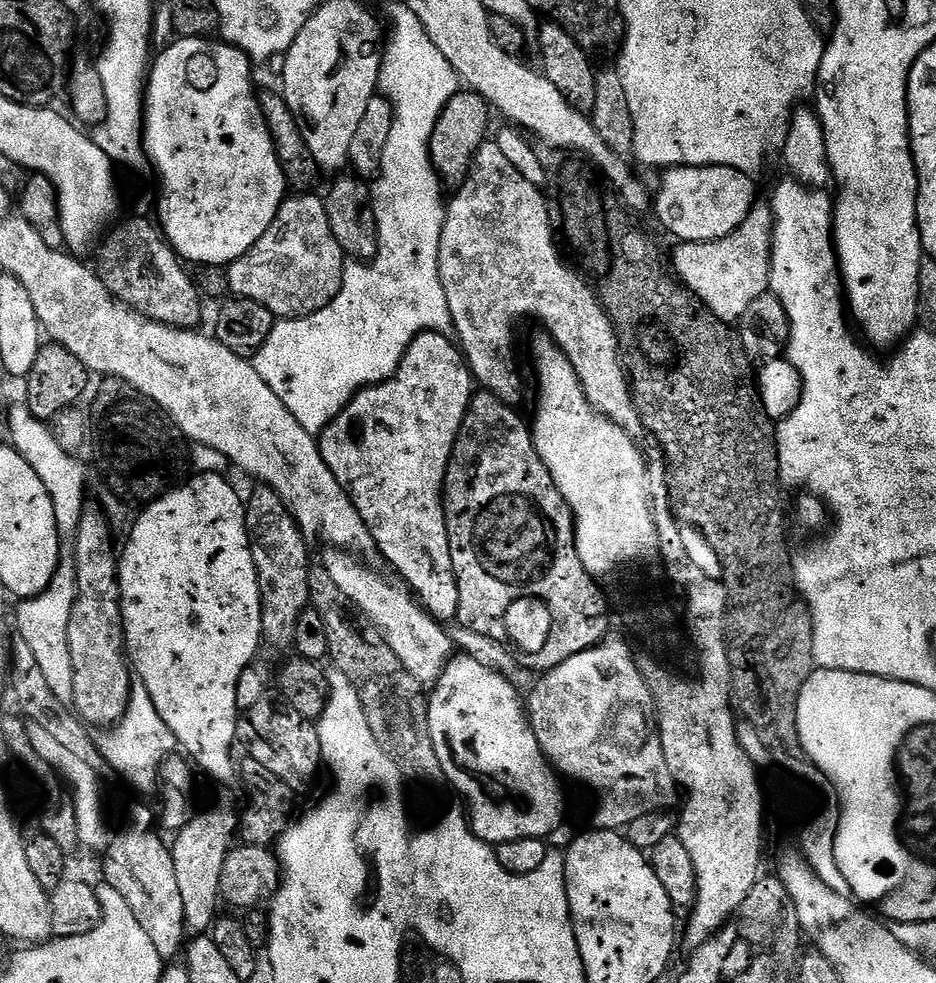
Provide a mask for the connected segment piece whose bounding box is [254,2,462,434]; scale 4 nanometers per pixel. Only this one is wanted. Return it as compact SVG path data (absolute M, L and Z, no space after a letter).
M400 2L400 4L394 5L389 10L388 16L392 19L392 28L390 24L390 31L387 33L386 47L384 49L384 64L386 66L381 67L380 78L384 82L392 80L392 89L387 89L386 92L388 99L392 102L392 125L390 126L390 139L386 141L386 150L382 150L382 166L374 180L376 185L373 183L370 188L372 209L376 215L376 225L378 226L376 258L371 262L345 263L344 277L342 278L342 286L338 295L325 308L309 316L300 316L296 320L277 319L268 340L254 356L254 363L258 374L262 374L264 381L284 400L284 405L290 410L290 414L294 414L294 418L298 418L298 426L302 426L313 434L323 432L348 407L352 399L356 397L357 392L361 392L363 388L371 388L375 384L382 384L384 381L391 379L399 371L400 364L404 361L406 350L412 345L414 338L418 334L423 332L447 333L452 328L450 306L446 302L446 290L442 290L442 278L440 277L440 267L438 266L438 250L440 249L440 235L444 225L446 195L444 196L443 190L445 191L445 189L442 187L440 176L436 173L435 166L432 165L432 152L428 148L428 143L432 141L434 126L438 122L442 110L456 97L457 92L461 91L462 81L460 75L454 70L454 66L450 66L450 62L446 62L446 58L442 55L442 50L438 50L438 46L434 46L434 42L430 42L430 34L426 34L426 26L422 26L422 22L418 22L418 14L414 14L414 10L410 10L407 3Z

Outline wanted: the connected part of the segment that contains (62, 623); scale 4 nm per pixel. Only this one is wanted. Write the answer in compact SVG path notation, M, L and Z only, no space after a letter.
M61 559L50 586L32 600L21 600L14 608L14 628L19 639L25 640L38 658L38 667L50 685L50 690L65 702L72 699L72 663L70 662L70 614L76 597L76 565L71 559Z

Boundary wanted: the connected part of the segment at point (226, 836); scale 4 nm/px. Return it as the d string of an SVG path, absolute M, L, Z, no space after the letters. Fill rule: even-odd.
M212 808L191 817L183 829L175 833L176 841L171 841L174 874L178 876L178 894L184 903L184 926L189 933L204 934L211 929L217 919L216 907L222 904L220 878L228 851L233 847L238 832L238 820L234 815ZM212 872L212 876L211 876Z

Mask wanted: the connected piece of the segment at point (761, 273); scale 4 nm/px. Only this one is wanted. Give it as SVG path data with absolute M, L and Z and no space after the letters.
M767 203L752 205L750 214L738 230L726 238L710 242L683 242L675 245L670 268L677 280L701 300L719 320L738 322L750 310L754 298L769 291L768 275L772 265L772 210Z

